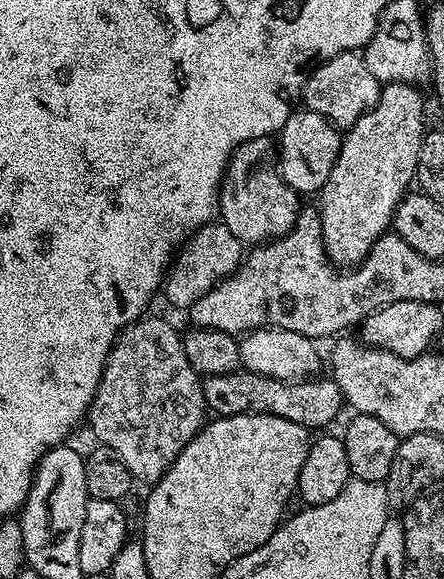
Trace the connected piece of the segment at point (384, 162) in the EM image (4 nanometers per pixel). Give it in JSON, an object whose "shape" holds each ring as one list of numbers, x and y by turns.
{"shape":[[392,81,382,85,382,94,378,97,378,101,364,115,360,115,360,119,356,119,356,123,351,129,345,130,342,146,340,147,340,155,336,159,336,163,332,167,332,171,328,171,328,179,324,183,324,187,317,194,316,208,320,215,320,227,322,228,322,242,326,248,326,254,330,256,330,261,335,267,353,267,366,258,368,251,377,241,391,228,391,221,397,205,402,201,402,197,408,192,408,187,413,186,416,181,418,171,418,152,422,146,424,136,424,128,422,129,422,93,423,90,417,85,406,85,403,81]]}

